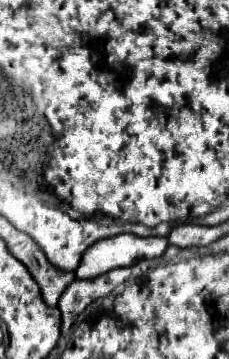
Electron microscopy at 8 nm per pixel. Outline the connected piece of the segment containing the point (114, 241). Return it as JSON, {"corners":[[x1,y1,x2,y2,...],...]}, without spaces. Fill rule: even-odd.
{"corners":[[130,233,108,237,92,245,92,249,88,249,88,253,82,257,76,269,76,277,90,279,116,267,134,265,144,257,160,257,166,251,166,247,166,237,138,237]]}

